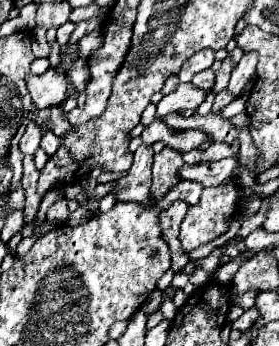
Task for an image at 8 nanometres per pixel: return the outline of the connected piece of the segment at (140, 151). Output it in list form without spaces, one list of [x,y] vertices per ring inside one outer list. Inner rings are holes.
[[[141,144],[135,152],[133,168],[127,176],[113,180],[111,194],[119,202],[137,202],[145,208],[149,206],[149,184],[151,184],[151,164],[153,164],[153,150],[151,146]]]

